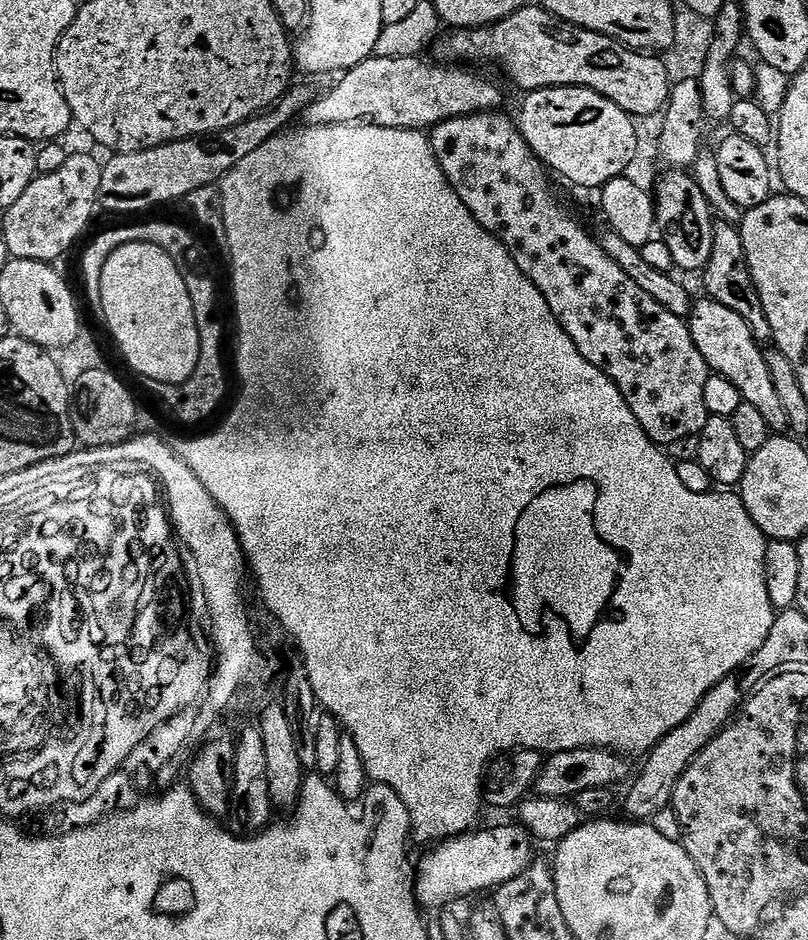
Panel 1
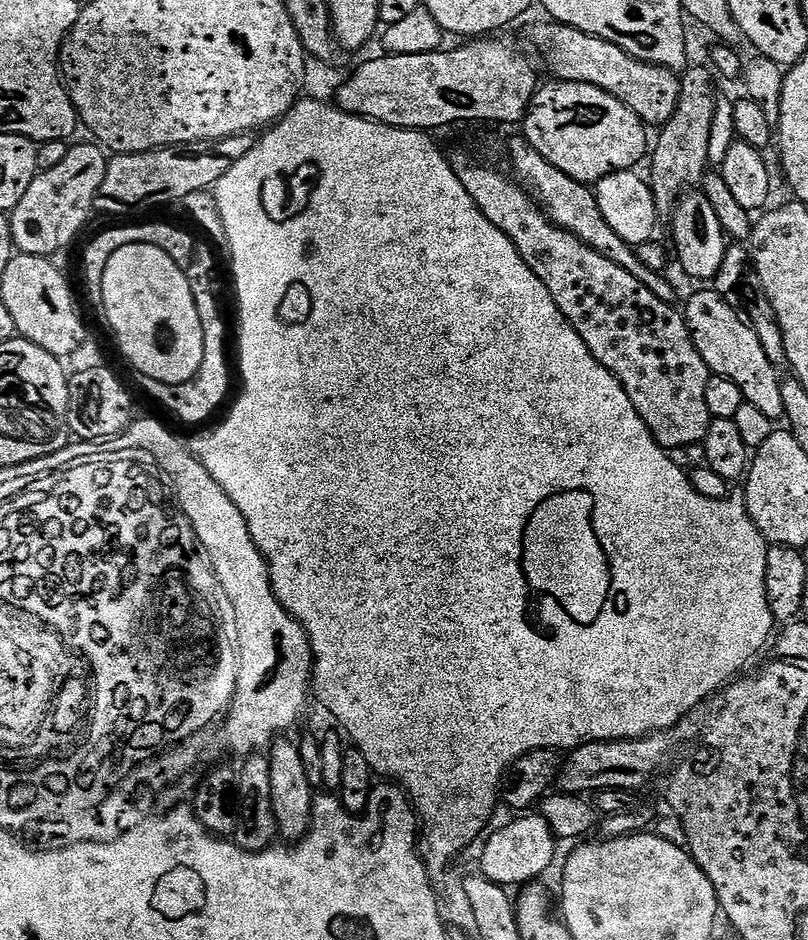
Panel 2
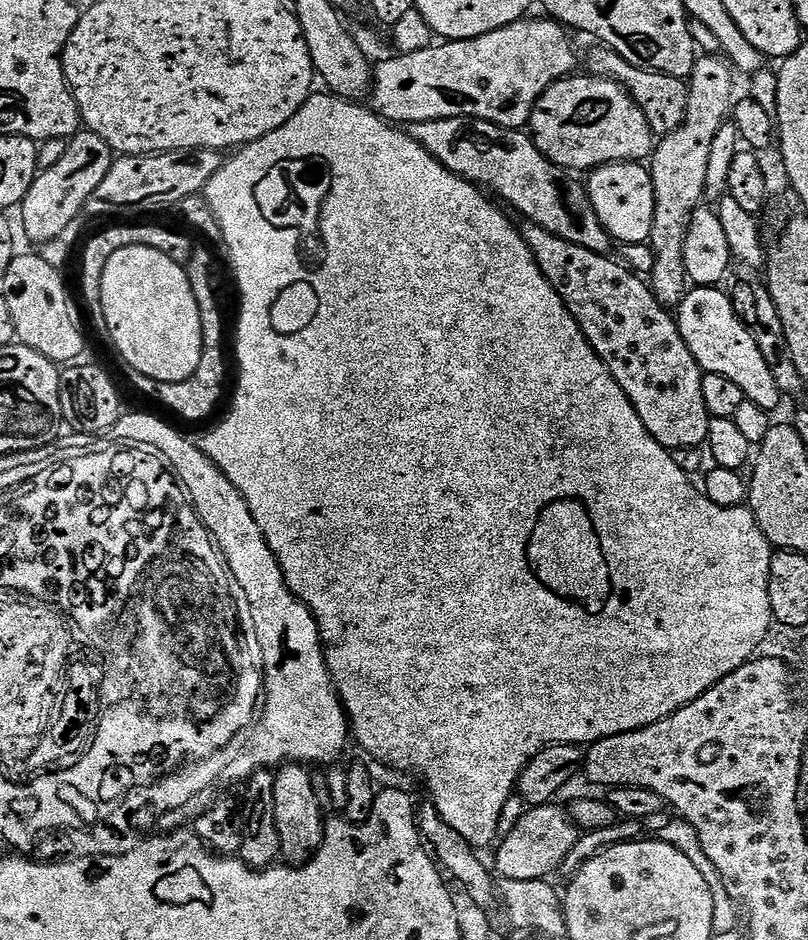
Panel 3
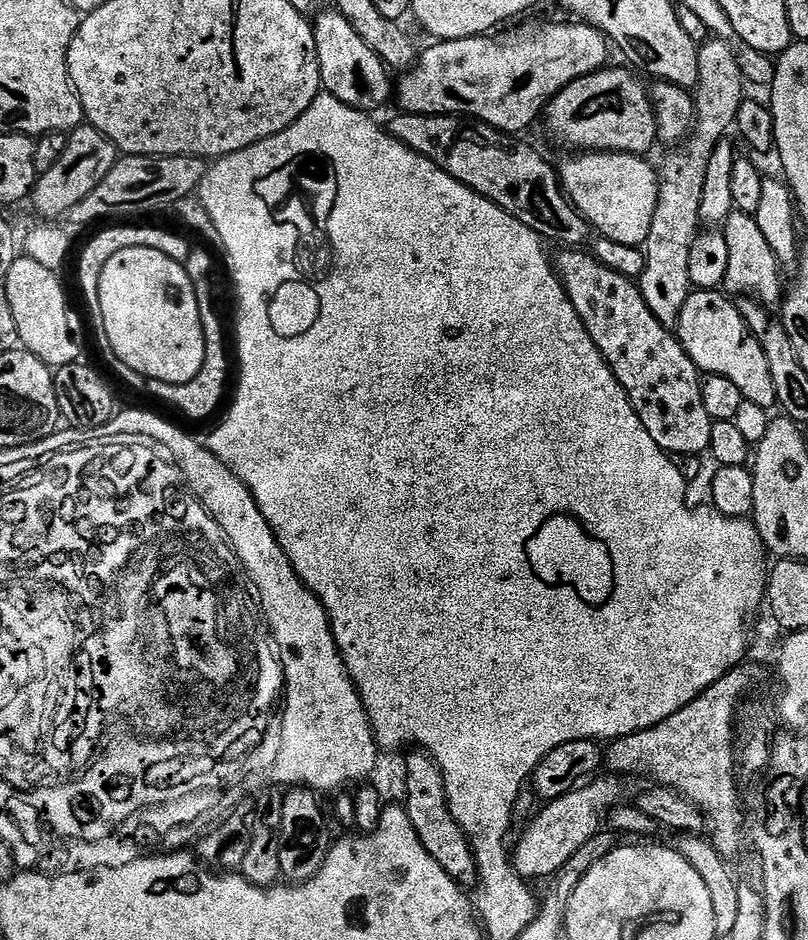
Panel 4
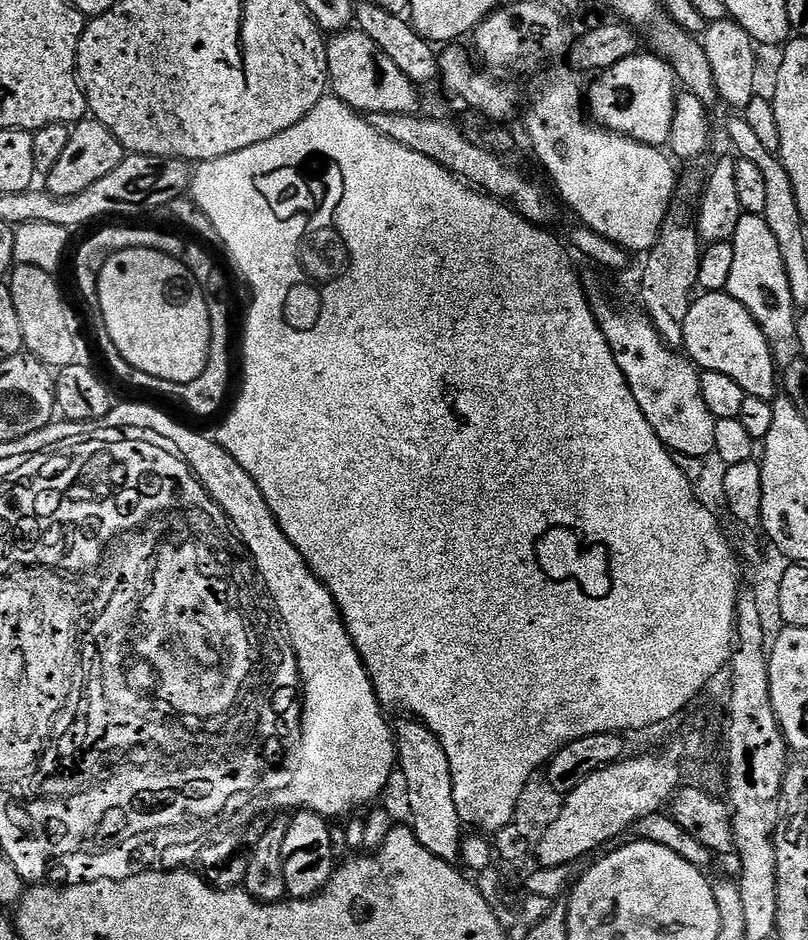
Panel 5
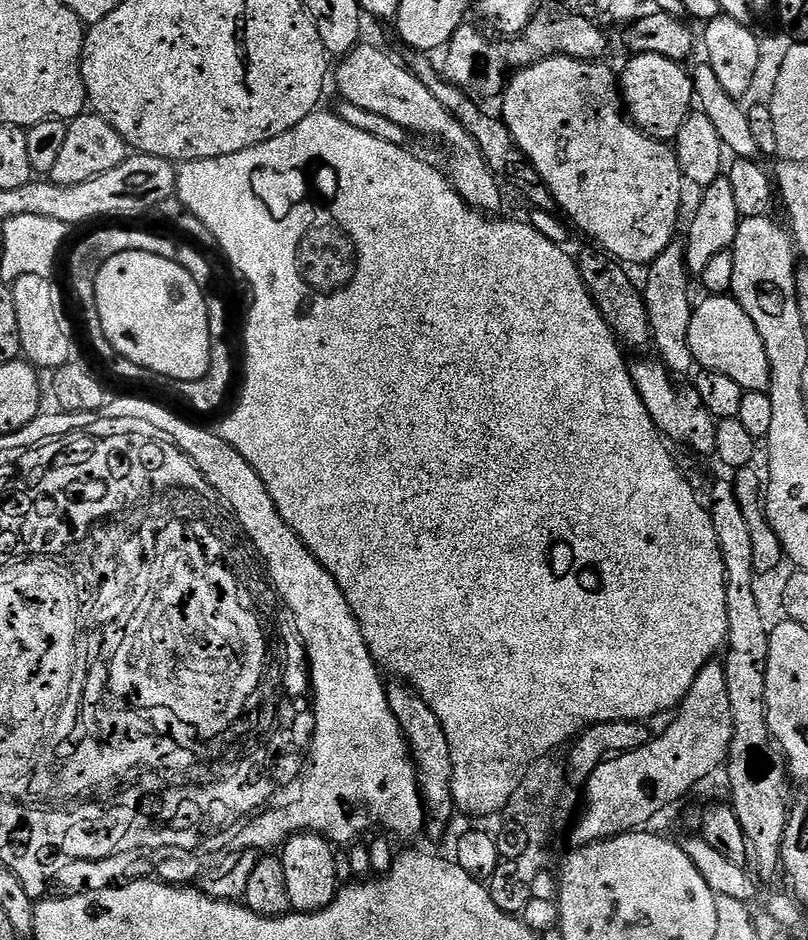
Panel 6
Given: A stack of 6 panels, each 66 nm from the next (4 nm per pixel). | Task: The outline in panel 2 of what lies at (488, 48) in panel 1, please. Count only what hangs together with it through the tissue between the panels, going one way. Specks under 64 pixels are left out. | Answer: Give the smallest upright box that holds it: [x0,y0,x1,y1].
[532,22,680,130]

